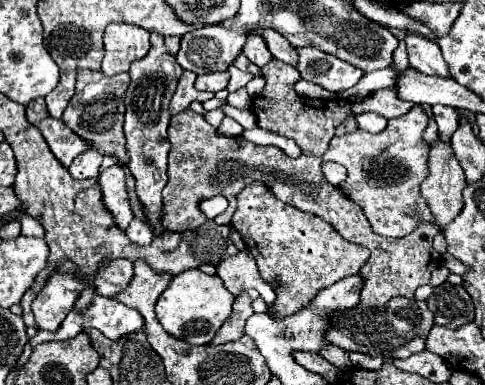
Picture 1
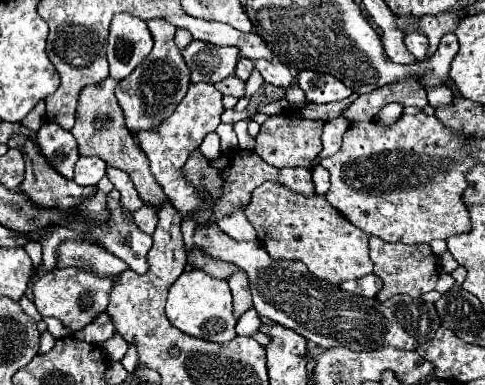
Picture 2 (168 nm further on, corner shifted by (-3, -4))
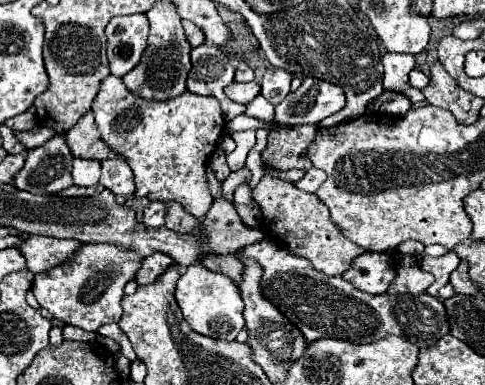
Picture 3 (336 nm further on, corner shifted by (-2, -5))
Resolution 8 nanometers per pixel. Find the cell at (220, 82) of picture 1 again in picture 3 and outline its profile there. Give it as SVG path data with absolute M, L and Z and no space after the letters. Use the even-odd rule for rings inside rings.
M232 82L224 88L226 96L234 102L240 102L240 104L248 104L250 100L254 100L258 94L260 94L260 86L256 82L246 82L246 84L238 84L238 82Z

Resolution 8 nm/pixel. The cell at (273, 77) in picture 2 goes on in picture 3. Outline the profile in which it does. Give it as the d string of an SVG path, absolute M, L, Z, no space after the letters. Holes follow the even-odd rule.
M268 68L262 80L262 96L274 106L280 104L290 92L290 80L292 80L292 74L288 70Z

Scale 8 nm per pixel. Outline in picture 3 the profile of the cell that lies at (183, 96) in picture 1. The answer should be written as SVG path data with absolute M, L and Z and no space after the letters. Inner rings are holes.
M108 76L100 86L92 112L96 116L96 126L98 126L104 142L110 144L116 152L120 152L128 160L128 164L134 172L136 196L148 196L150 200L160 200L160 202L176 200L194 218L202 220L206 216L206 212L210 210L214 200L208 192L204 168L206 168L206 162L210 160L212 152L218 148L218 138L222 136L222 132L226 128L226 120L222 116L220 102L214 96L200 96L200 94L186 90L182 96L178 96L170 102L146 102L142 98L134 98L126 90L126 86L120 78Z

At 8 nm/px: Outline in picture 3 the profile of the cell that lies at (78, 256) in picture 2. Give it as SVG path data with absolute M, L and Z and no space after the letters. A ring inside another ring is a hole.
M34 236L34 238L26 238L26 242L22 242L18 250L26 256L28 270L32 274L38 274L38 272L46 272L66 262L80 246L82 242L78 240L58 240L58 238L48 238L48 236Z

